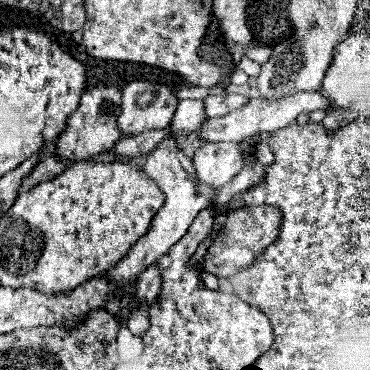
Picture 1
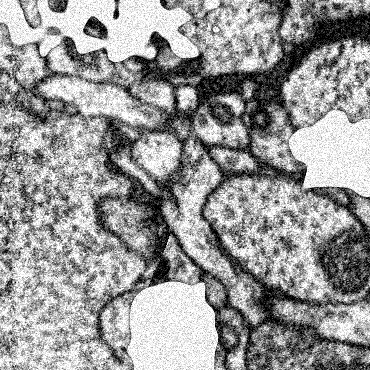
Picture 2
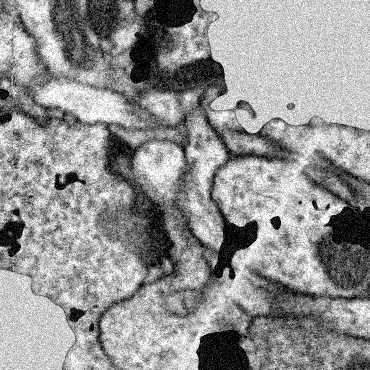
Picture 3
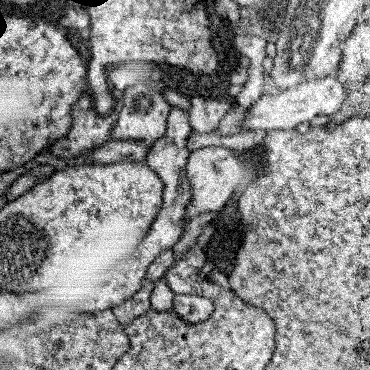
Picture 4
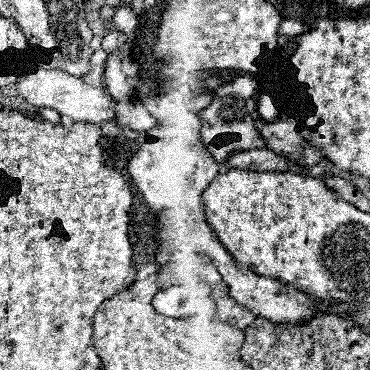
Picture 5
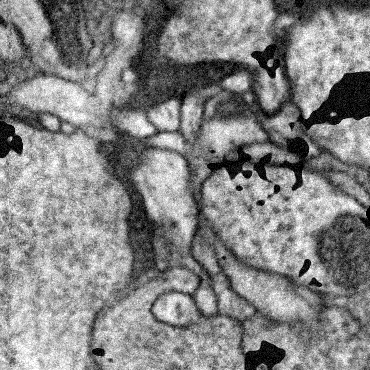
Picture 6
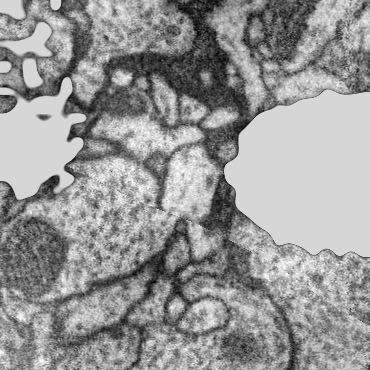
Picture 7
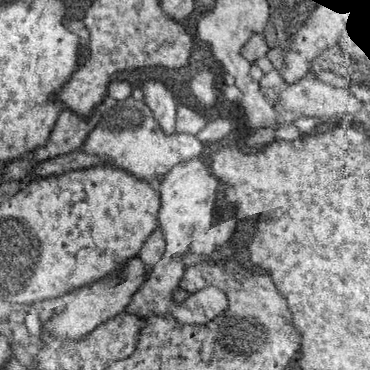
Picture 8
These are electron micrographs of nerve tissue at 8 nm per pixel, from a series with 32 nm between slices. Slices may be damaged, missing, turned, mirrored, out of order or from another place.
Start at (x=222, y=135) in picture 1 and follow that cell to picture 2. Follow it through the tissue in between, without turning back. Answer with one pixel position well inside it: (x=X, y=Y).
(x=109, y=101)

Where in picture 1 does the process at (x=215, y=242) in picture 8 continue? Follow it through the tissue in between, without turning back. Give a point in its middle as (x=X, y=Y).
(x=217, y=164)

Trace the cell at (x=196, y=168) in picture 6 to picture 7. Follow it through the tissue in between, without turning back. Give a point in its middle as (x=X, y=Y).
(x=157, y=165)

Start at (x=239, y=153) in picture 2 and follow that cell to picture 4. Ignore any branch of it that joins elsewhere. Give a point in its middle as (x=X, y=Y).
(x=113, y=152)

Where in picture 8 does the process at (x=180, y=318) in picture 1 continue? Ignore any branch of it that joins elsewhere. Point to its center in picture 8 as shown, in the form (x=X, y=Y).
(x=179, y=367)

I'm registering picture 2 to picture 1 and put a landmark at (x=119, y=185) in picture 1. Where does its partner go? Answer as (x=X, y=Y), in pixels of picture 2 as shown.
(x=247, y=198)

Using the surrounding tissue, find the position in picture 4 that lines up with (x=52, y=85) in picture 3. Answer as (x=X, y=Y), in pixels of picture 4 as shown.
(x=321, y=91)

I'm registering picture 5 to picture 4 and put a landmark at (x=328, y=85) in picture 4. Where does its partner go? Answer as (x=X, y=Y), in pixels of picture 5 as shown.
(x=40, y=78)

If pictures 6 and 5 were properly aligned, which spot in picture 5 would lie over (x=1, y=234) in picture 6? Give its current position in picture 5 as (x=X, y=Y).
(x=0, y=227)

